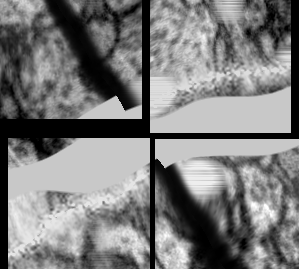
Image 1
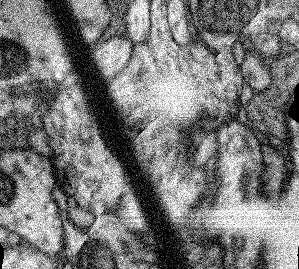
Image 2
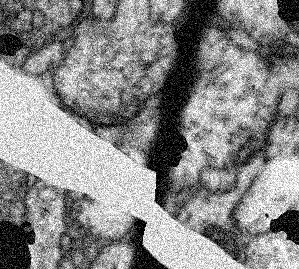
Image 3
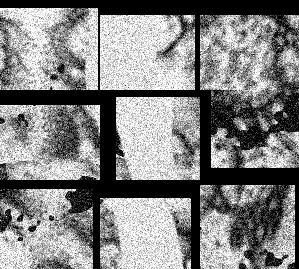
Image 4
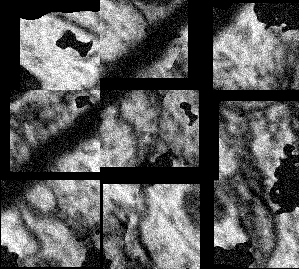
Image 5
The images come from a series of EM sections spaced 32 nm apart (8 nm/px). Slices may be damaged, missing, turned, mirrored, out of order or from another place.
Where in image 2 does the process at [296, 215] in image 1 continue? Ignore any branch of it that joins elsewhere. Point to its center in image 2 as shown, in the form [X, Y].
[276, 174]

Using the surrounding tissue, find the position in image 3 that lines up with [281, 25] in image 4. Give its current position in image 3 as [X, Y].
[75, 26]

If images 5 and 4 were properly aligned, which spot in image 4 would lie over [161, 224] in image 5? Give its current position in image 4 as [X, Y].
[207, 248]

